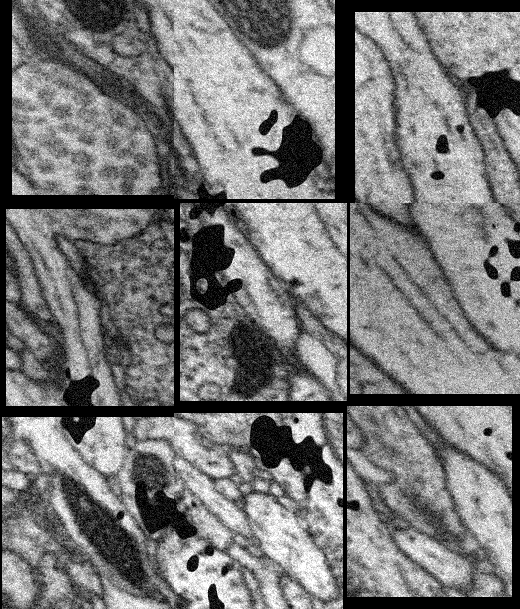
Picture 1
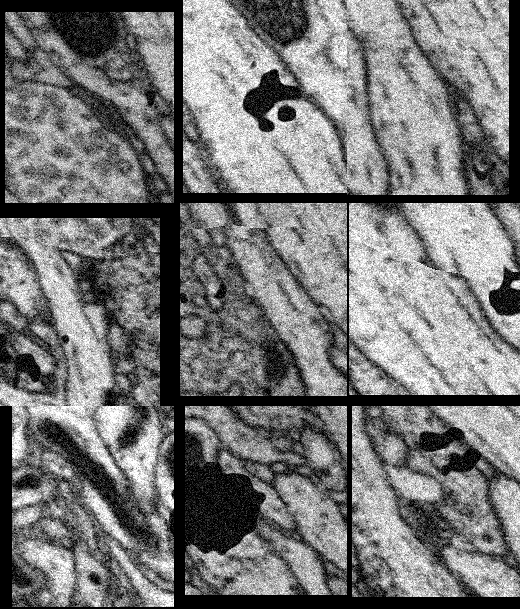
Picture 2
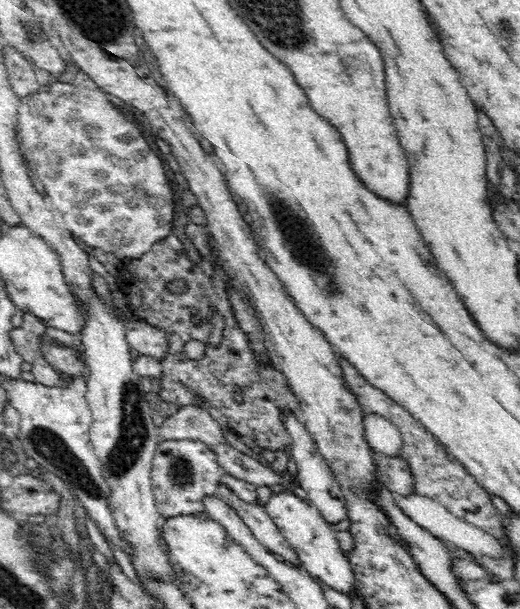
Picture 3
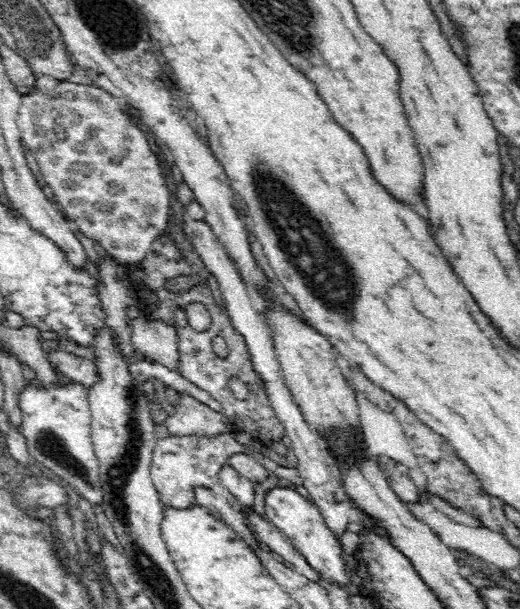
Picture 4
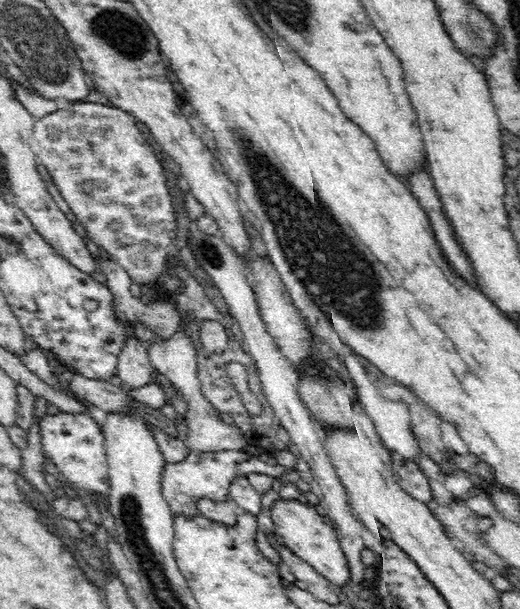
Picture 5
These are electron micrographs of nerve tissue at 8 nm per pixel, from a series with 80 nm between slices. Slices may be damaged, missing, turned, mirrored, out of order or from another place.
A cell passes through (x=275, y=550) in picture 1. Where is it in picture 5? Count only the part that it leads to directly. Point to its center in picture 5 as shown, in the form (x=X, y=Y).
(x=306, y=531)

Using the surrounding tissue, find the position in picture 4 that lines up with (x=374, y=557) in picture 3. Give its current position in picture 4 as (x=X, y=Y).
(x=365, y=550)

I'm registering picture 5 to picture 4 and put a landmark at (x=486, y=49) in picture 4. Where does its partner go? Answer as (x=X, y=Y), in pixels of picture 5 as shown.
(x=483, y=37)

